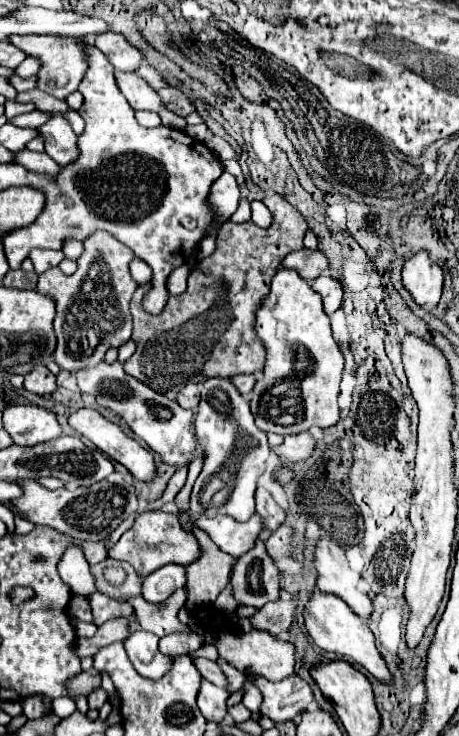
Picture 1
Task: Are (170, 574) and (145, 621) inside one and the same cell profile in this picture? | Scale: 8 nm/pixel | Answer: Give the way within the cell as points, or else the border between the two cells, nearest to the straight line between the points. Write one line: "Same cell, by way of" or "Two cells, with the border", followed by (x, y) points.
Two cells, with the border (142, 596), (150, 604), (162, 603), (163, 601), (165, 601), (165, 599), (168, 599), (176, 590), (179, 590), (181, 587), (186, 586)

